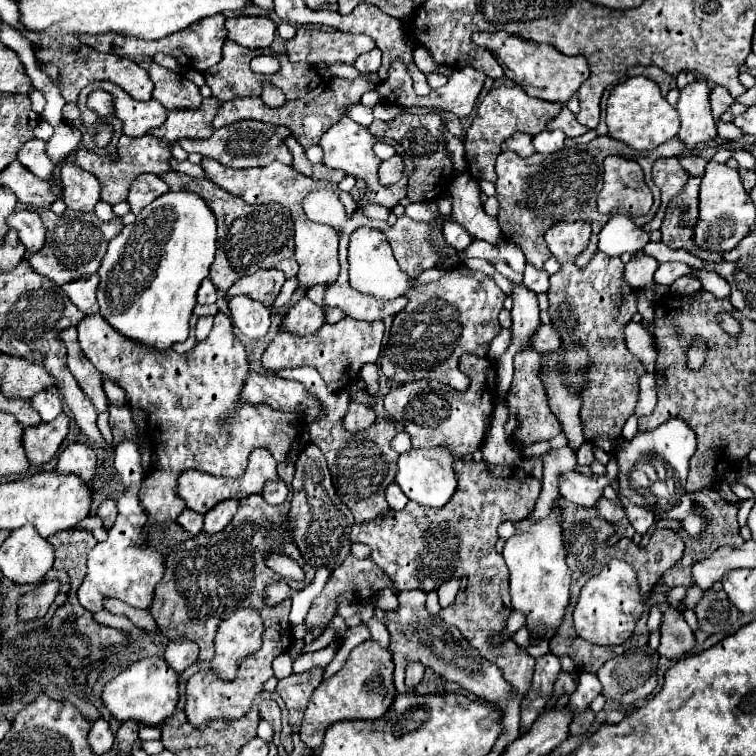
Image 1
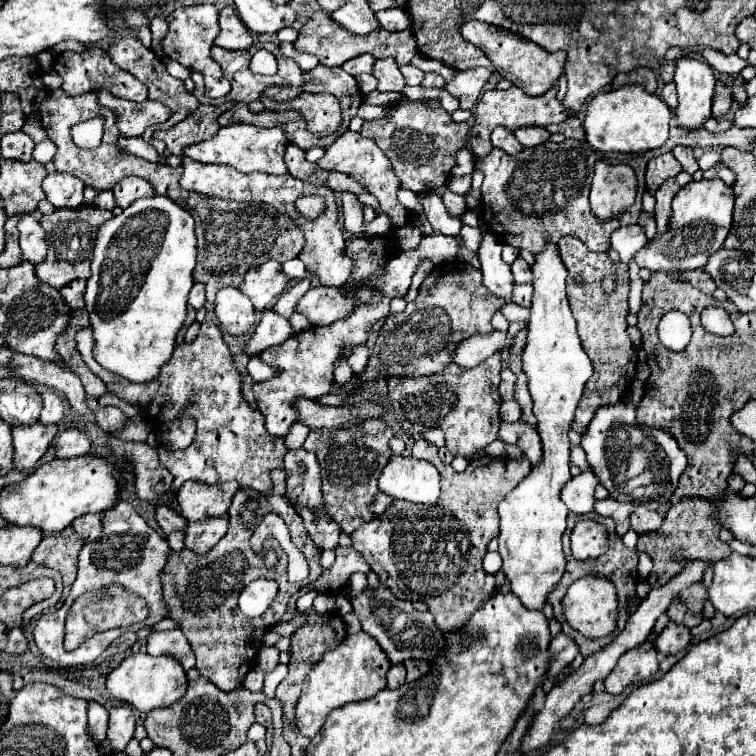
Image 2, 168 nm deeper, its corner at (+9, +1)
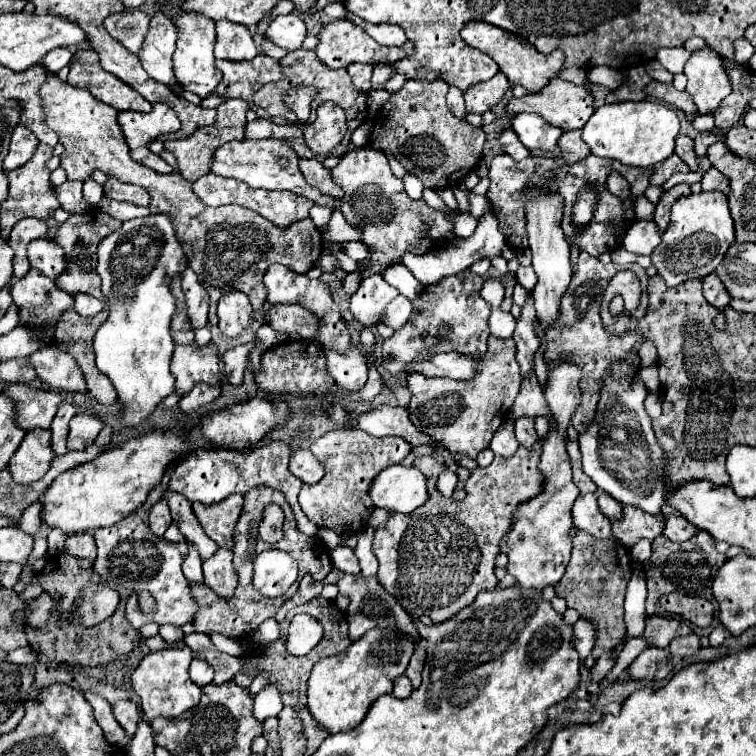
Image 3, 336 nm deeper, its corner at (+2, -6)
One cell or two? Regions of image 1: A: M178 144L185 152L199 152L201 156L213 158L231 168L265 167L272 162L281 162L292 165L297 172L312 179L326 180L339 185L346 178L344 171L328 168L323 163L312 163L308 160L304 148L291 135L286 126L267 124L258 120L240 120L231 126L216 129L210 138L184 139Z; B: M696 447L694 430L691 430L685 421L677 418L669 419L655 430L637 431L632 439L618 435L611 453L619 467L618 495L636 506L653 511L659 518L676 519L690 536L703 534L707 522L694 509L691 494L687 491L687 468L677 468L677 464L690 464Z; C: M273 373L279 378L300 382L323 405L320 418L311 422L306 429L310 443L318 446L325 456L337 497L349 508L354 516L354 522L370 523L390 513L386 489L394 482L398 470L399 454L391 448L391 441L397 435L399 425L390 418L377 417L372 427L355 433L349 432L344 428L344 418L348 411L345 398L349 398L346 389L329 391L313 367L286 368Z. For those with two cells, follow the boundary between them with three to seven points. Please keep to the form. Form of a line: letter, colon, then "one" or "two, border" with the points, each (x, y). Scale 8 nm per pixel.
A: two, border (290, 134), (285, 139), (284, 144), (291, 154), (292, 164)
B: one
C: one

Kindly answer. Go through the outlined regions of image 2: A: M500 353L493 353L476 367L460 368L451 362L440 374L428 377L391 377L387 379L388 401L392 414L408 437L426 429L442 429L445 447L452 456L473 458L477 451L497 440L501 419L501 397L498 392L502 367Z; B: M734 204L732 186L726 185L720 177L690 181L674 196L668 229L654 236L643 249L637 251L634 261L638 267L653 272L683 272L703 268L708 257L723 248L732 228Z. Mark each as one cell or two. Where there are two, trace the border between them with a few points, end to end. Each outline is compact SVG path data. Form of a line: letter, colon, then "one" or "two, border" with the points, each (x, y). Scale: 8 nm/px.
A: one
B: one

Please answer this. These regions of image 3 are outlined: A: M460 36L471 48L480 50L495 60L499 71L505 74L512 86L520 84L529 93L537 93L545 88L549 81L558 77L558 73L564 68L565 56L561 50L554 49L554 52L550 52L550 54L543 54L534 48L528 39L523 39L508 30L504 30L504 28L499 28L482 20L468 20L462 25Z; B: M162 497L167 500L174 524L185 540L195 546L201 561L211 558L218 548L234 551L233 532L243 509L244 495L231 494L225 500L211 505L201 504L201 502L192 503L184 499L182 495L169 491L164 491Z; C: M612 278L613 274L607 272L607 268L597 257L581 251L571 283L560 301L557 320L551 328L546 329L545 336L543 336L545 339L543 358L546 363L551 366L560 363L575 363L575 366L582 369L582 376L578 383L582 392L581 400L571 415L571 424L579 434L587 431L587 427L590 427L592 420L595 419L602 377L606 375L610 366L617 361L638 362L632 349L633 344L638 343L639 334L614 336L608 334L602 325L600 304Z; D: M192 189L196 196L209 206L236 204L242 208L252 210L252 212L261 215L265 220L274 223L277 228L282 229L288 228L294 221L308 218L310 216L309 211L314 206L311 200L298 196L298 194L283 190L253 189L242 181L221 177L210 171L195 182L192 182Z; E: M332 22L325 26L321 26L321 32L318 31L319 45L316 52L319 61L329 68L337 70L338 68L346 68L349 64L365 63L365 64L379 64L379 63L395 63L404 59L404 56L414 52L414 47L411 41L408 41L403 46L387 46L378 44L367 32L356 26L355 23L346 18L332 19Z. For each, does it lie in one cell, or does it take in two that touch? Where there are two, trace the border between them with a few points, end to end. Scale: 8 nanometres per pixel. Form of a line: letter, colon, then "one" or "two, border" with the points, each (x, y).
A: one
B: two, border (192, 503), (191, 508), (197, 523), (218, 547)
C: one
D: one
E: one

